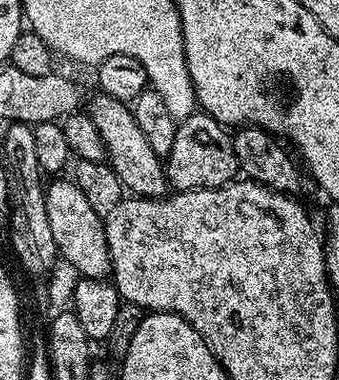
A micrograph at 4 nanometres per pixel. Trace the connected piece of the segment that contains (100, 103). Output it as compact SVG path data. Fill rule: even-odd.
M96 93L93 100L95 111L90 111L89 117L97 126L99 137L103 142L107 162L117 174L124 189L138 197L162 197L168 189L166 171L162 159L155 154L148 140L141 134L137 126L134 111L121 100Z

